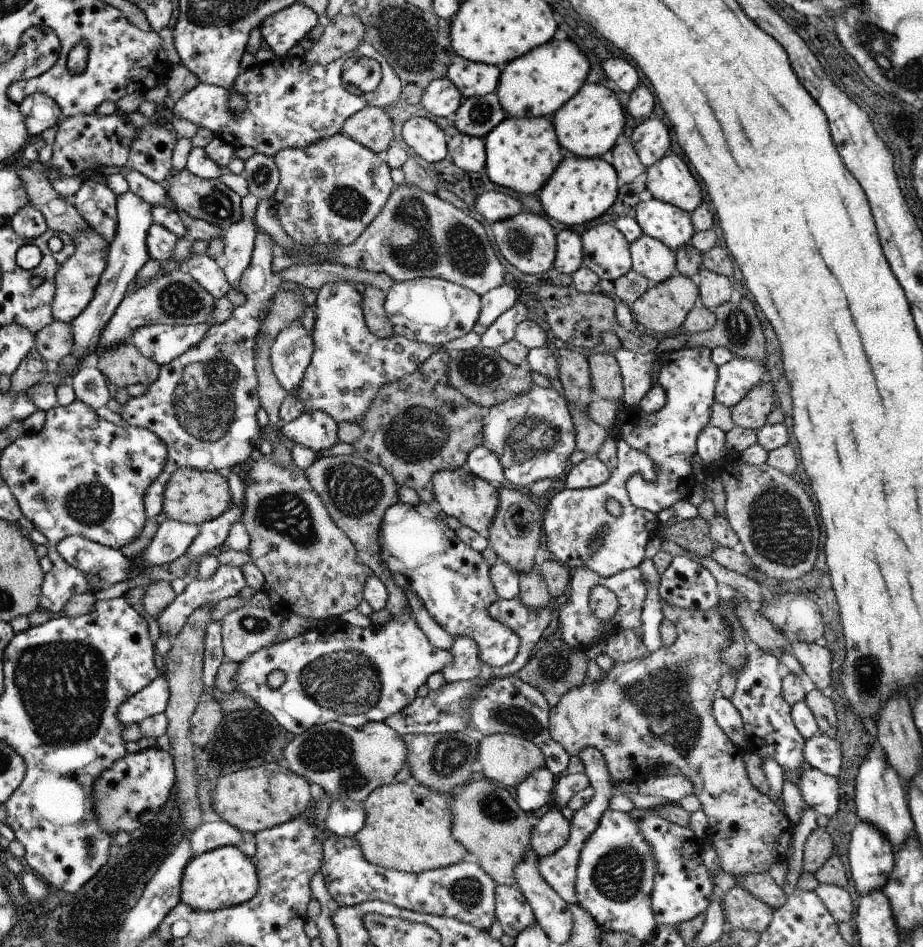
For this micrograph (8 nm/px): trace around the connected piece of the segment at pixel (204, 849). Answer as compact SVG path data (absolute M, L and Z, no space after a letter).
M226 821L204 823L188 834L194 855L201 855L223 846L240 846L247 839L246 834Z

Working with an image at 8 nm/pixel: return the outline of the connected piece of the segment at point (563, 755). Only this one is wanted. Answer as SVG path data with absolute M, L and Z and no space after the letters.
M516 674L496 679L486 684L480 692L472 696L470 704L470 727L480 734L513 734L533 742L544 753L545 766L558 778L567 769L570 754L564 746L552 740L548 724L550 724L551 706L538 688L522 682Z

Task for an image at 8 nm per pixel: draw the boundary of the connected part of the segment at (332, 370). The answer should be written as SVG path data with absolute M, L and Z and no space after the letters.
M337 282L336 284L326 283L322 288L316 290L315 324L310 334L314 337L315 352L304 373L303 381L299 384L296 393L298 399L304 406L304 412L322 410L331 415L337 423L347 422L358 424L364 420L372 405L375 404L376 394L382 386L398 382L401 378L420 370L420 367L434 353L438 353L444 344L434 346L408 340L405 336L393 333L390 338L380 339L372 334L367 326L363 315L363 294L358 292L352 284Z

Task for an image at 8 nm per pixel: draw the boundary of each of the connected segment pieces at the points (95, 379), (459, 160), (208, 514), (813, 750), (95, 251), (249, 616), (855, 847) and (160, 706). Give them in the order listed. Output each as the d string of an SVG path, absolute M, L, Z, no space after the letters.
M94 362L82 366L69 381L75 398L87 403L94 410L106 406L113 396L113 388Z
M456 134L447 143L447 155L458 168L466 172L480 172L486 164L484 138Z
M180 469L171 477L166 489L163 512L168 520L176 520L176 522L183 522L184 524L204 524L231 508L233 496L230 496L230 489L231 486L228 486L226 477L222 478L219 471Z
M818 734L805 740L804 758L807 766L830 776L838 777L842 770L840 743L824 734Z
M92 227L80 230L72 242L76 246L76 254L72 254L68 260L60 264L54 280L56 282L56 296L53 306L54 320L60 322L74 321L95 298L95 290L99 286L99 280L107 269L107 256L110 245L104 240L103 235Z
M254 606L226 614L221 620L226 661L240 663L252 653L275 645L284 616L272 608Z
M860 820L850 834L848 864L858 895L883 890L895 865L895 850L880 830Z
M156 678L146 689L124 702L119 710L119 718L124 722L124 726L140 724L148 717L164 713L170 704L170 698L171 686L167 678Z

